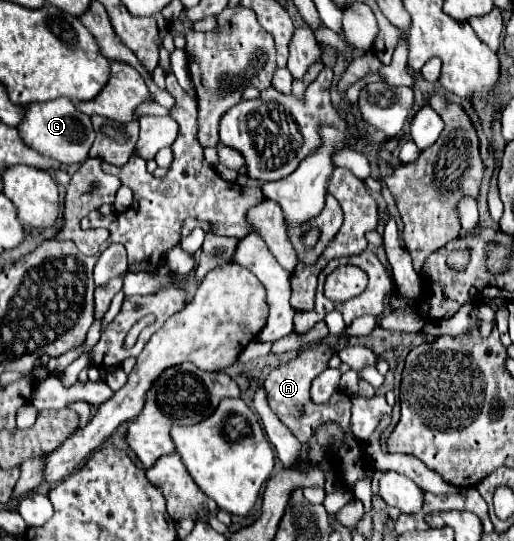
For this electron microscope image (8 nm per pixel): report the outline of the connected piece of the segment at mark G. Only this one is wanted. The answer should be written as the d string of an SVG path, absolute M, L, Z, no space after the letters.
M54 99L50 103L34 103L26 107L26 115L18 127L24 143L40 155L52 157L62 165L82 163L88 159L88 151L94 143L94 129L88 115L82 115L70 99Z

